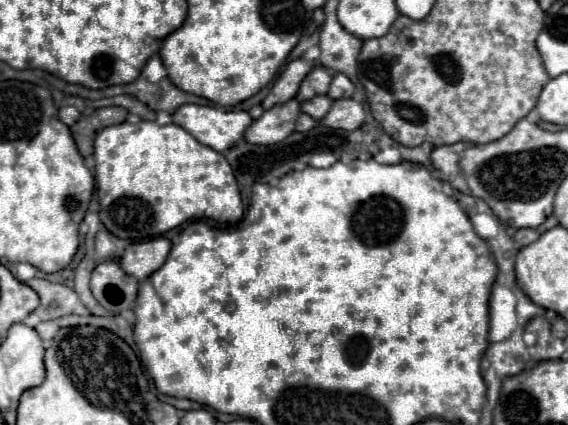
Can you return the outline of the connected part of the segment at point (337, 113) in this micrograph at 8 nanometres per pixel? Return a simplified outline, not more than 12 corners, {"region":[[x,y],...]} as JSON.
{"region":[[334,100],[320,120],[334,130],[356,130],[364,122],[360,102]]}

